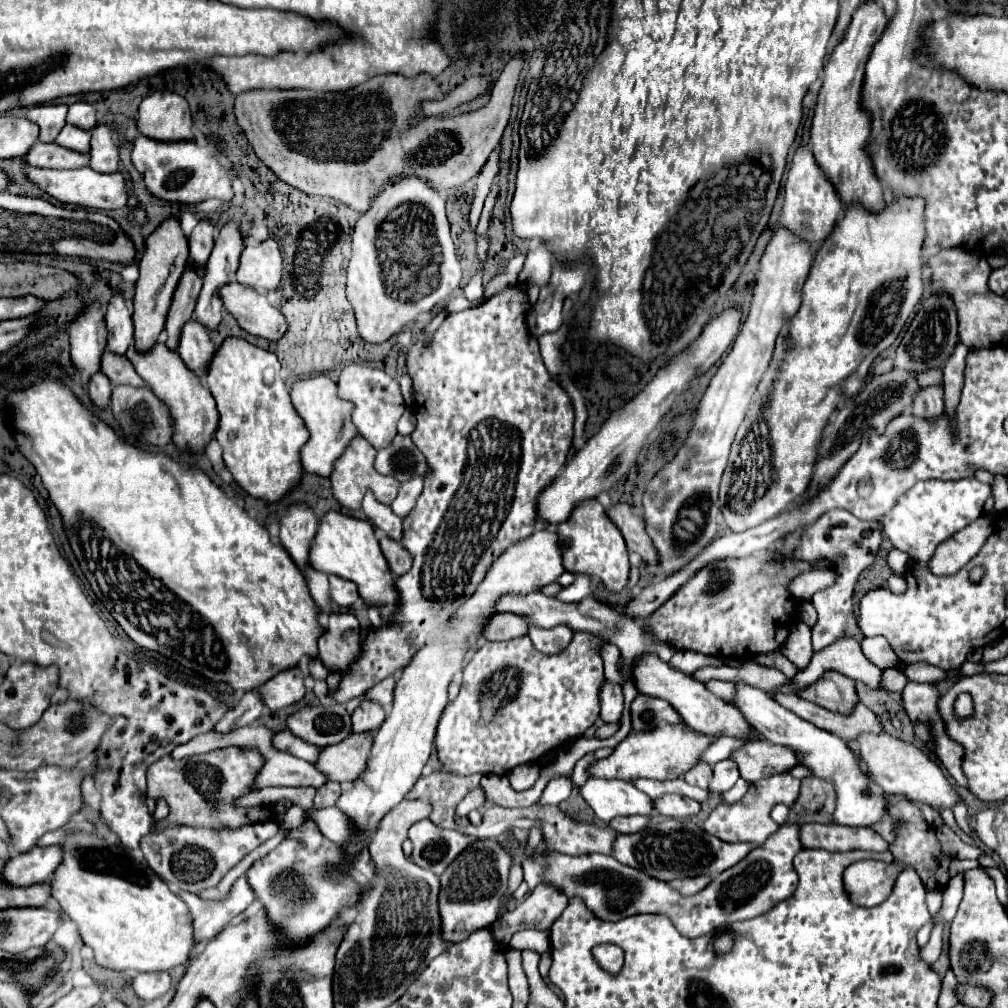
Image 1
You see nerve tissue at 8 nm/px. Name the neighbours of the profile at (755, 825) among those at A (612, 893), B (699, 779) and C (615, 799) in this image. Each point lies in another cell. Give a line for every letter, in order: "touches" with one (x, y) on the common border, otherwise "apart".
A: touches (767, 837)
B: apart
C: apart

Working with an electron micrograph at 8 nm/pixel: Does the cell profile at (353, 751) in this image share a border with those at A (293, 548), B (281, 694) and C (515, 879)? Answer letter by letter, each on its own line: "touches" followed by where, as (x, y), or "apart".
A: apart
B: apart
C: apart

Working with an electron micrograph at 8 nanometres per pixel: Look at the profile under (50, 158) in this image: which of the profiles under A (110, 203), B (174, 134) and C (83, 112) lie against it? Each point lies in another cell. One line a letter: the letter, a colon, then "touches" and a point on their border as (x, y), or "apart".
A: touches (55, 168)
B: apart
C: apart

